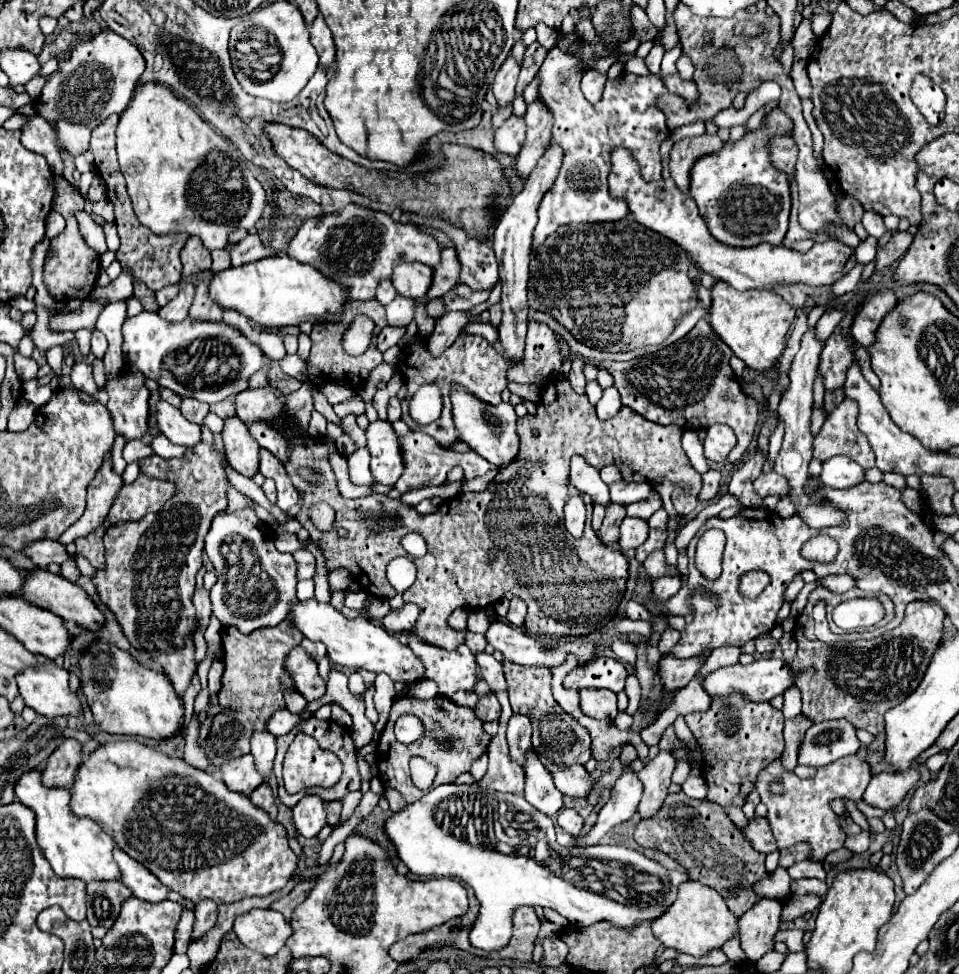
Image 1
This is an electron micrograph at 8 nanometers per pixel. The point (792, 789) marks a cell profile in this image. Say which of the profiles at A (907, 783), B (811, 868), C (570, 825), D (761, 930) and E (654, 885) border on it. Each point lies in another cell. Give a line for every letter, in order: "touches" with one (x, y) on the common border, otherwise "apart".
A: touches (865, 787)
B: touches (815, 860)
C: apart
D: apart
E: apart

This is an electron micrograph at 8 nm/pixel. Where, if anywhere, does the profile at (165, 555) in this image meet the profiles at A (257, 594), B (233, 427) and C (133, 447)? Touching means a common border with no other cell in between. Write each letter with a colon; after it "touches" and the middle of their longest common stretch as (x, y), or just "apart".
A: touches (208, 530)
B: touches (222, 443)
C: touches (145, 456)

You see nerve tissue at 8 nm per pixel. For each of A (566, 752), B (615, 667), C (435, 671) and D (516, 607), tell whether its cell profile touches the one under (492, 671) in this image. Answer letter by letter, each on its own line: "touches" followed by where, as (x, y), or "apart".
A: touches (504, 676)
B: apart
C: touches (476, 664)
D: apart

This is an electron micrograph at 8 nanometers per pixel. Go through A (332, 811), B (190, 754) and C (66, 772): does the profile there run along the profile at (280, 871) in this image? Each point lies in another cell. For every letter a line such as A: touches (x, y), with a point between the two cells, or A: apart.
A: apart
B: touches (195, 766)
C: touches (77, 773)

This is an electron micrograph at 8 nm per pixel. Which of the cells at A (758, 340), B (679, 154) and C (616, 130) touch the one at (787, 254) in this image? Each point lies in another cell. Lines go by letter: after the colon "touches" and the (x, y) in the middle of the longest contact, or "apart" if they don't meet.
A: touches (744, 290)
B: touches (677, 187)
C: touches (640, 173)

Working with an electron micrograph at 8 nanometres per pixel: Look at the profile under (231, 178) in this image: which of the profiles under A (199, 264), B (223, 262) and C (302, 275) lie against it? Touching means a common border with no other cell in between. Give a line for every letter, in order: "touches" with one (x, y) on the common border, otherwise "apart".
A: touches (201, 241)
B: touches (220, 248)
C: apart

